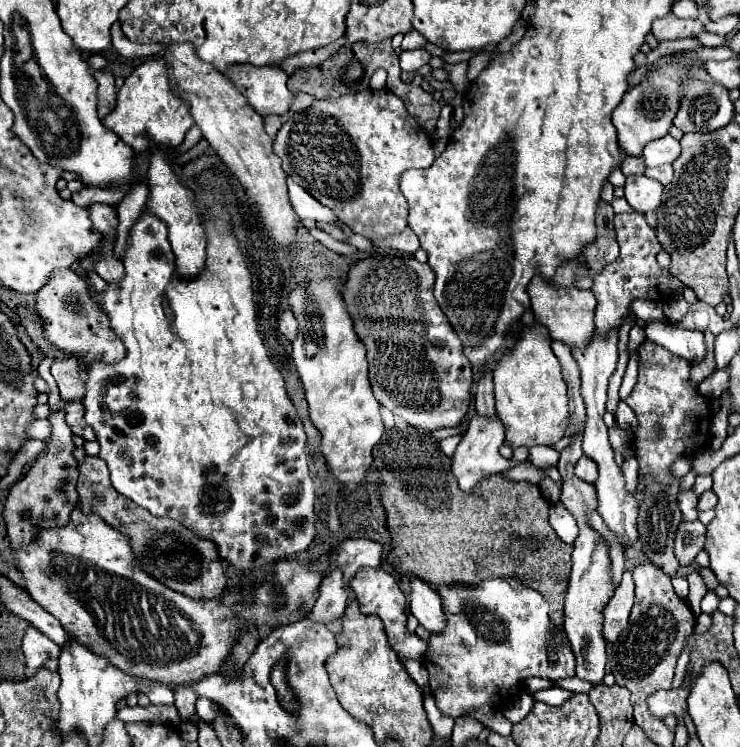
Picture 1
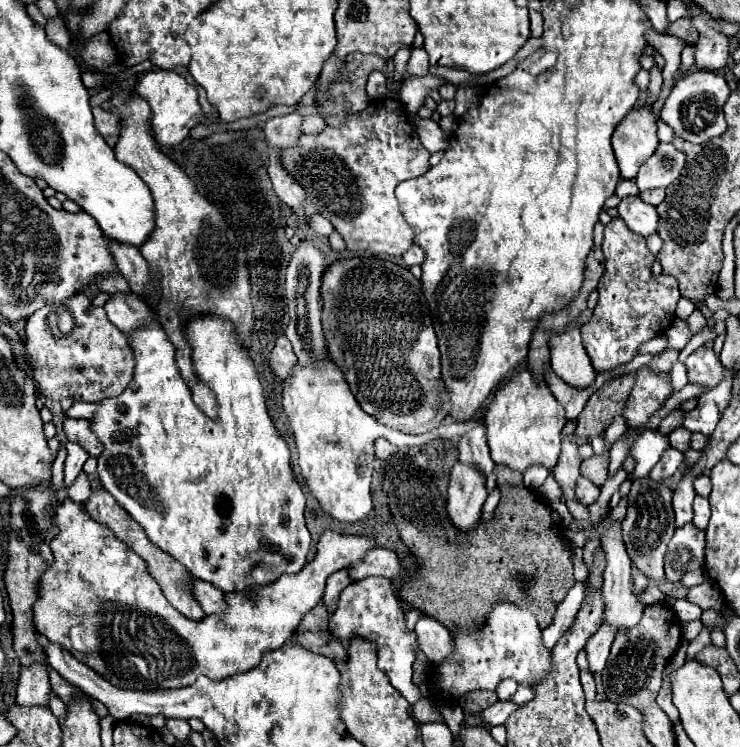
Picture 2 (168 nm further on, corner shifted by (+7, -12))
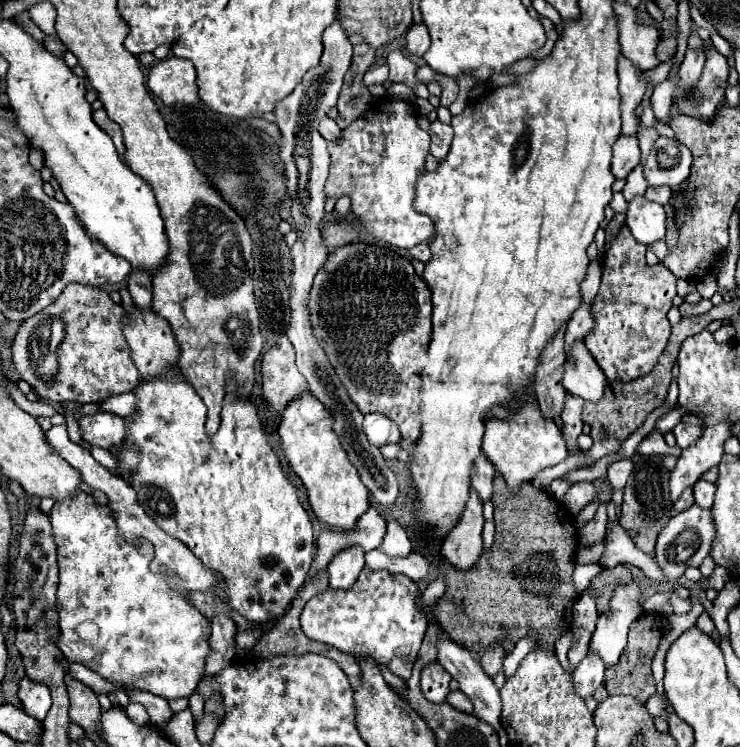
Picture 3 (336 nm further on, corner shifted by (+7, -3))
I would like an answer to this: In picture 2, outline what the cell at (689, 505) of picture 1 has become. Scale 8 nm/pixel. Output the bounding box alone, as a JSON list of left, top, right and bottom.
[672,466,696,526]

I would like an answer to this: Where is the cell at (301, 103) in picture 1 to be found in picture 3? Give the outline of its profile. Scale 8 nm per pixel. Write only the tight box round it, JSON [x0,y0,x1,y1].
[318,117,342,141]

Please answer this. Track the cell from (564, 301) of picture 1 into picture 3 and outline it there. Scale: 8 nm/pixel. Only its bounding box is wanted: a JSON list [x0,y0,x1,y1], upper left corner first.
[562,341,604,401]

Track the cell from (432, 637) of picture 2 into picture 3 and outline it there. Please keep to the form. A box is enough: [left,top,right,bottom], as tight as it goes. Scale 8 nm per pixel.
[438,639,502,731]

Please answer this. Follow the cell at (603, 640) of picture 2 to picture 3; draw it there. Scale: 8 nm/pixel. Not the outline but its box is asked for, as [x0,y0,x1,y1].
[572,655,604,699]

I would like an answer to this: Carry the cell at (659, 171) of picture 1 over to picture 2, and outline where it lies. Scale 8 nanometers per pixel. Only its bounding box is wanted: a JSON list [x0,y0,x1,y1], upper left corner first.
[640,188,664,206]

